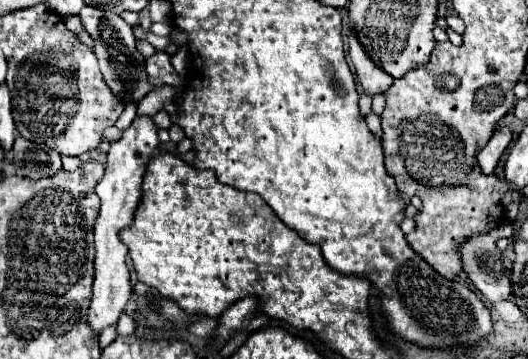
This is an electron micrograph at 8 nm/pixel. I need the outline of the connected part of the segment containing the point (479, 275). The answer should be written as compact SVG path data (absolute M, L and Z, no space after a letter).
M492 229L484 235L466 239L458 247L466 277L490 303L512 297L512 285L508 277L512 261L500 253L500 249L496 247L496 239L498 233L496 229Z

